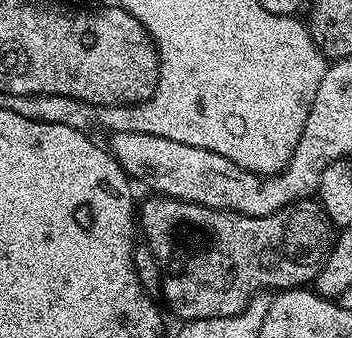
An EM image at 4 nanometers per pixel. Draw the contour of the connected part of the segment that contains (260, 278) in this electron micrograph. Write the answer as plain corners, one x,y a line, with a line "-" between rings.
149,195
142,205
140,202
139,229
145,232
144,240
161,268
160,296
165,297
170,311
181,317
182,322
208,317
230,317
245,310
252,297
262,291
269,291
265,289
280,291
294,288
295,282
312,282
315,277
314,266
289,265
289,253
328,250
335,233
335,226
329,222
325,208
316,199
296,201
288,209
280,209
266,217
252,217
160,195

